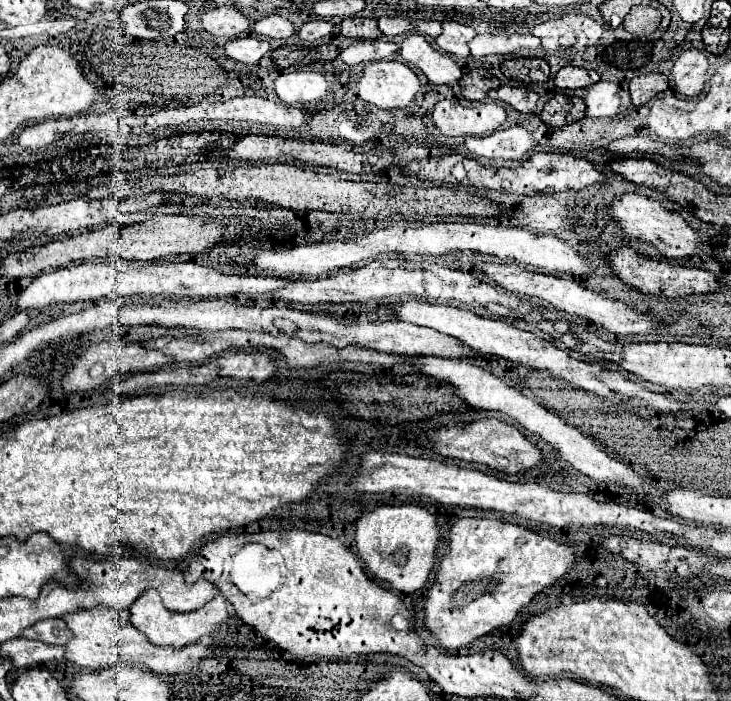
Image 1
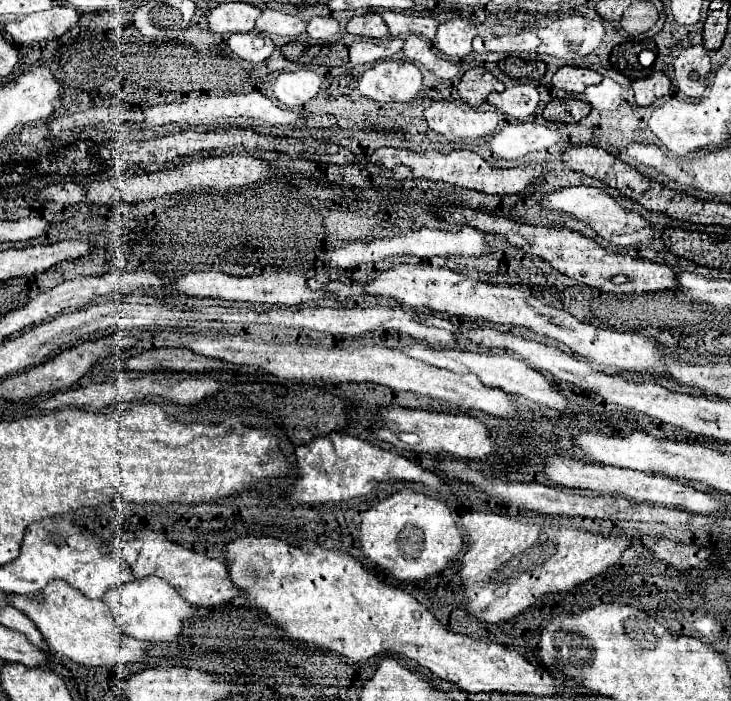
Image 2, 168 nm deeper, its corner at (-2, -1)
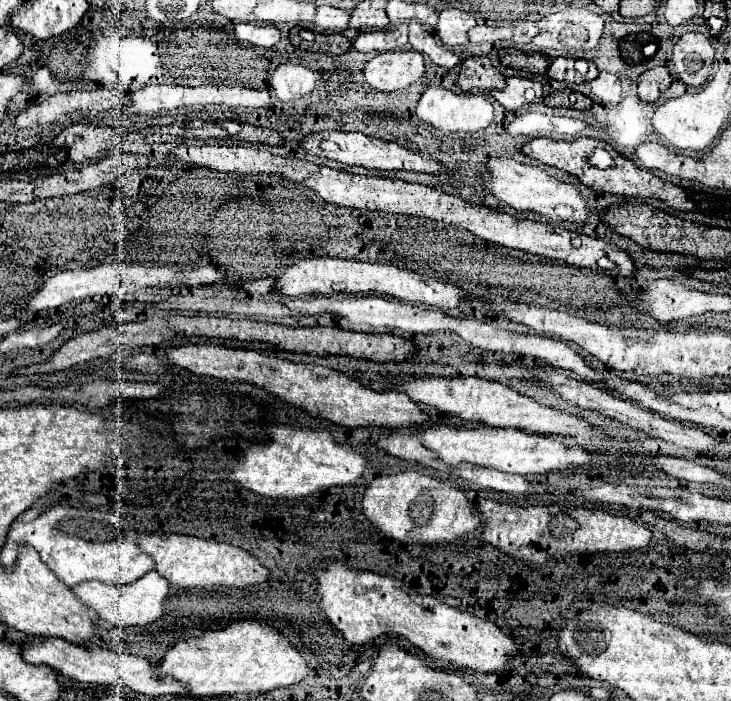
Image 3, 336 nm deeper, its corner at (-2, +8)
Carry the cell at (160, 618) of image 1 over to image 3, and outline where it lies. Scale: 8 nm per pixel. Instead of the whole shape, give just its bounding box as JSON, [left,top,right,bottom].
[73,570,169,626]

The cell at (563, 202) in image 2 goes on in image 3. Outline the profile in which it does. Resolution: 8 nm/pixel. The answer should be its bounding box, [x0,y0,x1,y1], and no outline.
[485,158,591,224]

